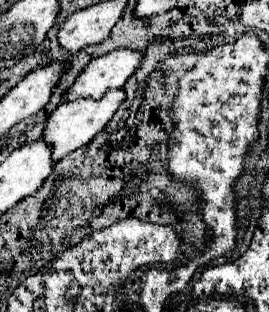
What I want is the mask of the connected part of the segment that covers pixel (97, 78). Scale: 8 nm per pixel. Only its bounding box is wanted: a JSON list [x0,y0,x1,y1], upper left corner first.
[66,48,142,100]

